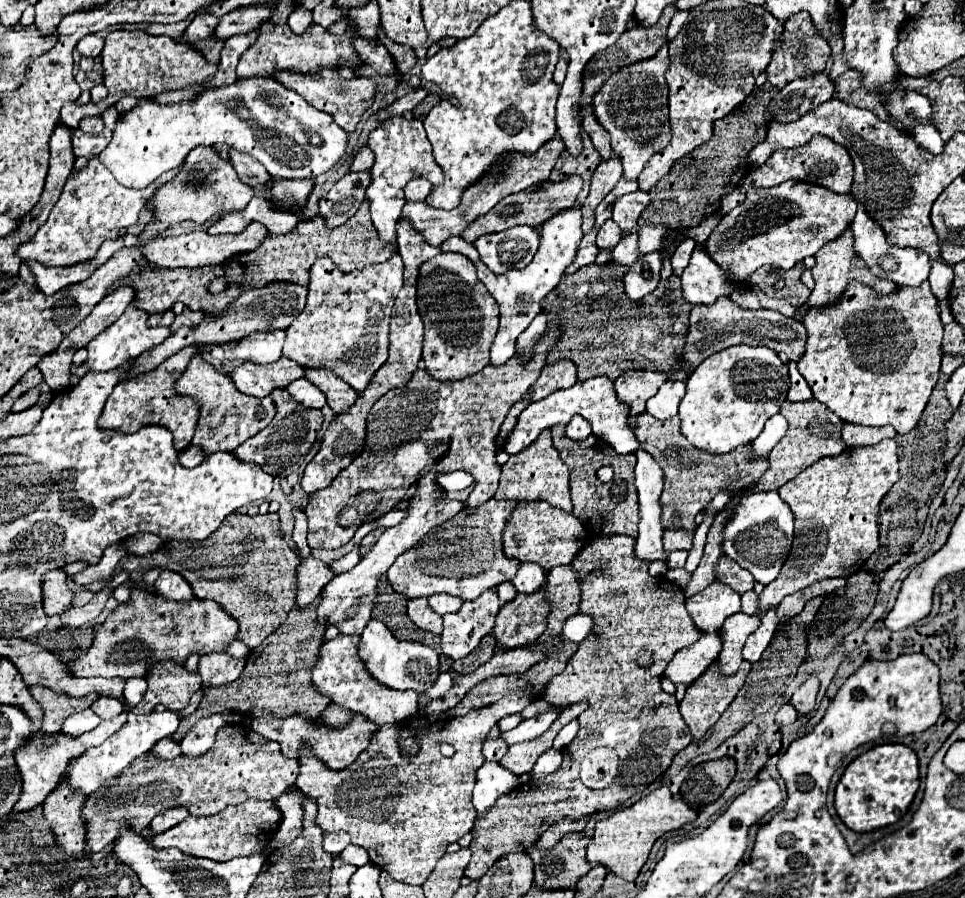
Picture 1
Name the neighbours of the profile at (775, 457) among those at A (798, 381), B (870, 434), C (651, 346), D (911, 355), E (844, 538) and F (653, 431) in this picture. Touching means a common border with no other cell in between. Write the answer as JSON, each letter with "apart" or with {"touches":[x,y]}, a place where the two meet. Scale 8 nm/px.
{"A":{"touches":[799,401]},"B":{"touches":[842,436]},"C":"apart","D":{"touches":[829,409]},"E":{"touches":[810,466]},"F":{"touches":[761,475]}}

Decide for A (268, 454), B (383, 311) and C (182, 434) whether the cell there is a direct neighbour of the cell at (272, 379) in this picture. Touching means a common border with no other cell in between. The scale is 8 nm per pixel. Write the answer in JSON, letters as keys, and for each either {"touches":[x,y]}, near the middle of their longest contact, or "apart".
{"A":{"touches":[277,389]},"B":{"touches":[294,361]},"C":"apart"}

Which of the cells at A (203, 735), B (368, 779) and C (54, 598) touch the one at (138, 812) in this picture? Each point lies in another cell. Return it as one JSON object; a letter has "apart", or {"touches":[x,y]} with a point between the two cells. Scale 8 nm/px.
{"A":{"touches":[210,746]},"B":{"touches":[298,772]},"C":"apart"}

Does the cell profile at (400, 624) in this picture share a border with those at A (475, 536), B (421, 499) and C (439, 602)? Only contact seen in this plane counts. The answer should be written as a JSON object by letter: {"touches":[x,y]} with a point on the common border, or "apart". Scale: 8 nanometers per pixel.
{"A":{"touches":[400,593]},"B":{"touches":[373,606]},"C":"apart"}

